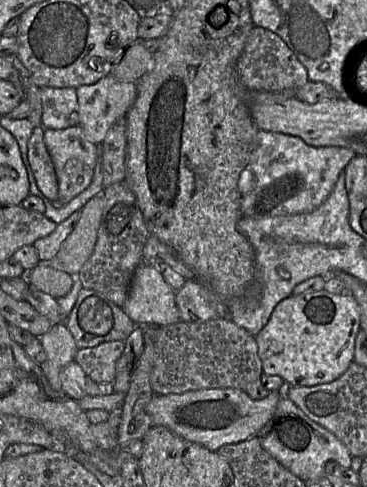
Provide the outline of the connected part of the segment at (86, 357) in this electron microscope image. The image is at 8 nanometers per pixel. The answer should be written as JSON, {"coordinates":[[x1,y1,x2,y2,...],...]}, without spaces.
{"coordinates":[[124,341,103,342,95,347,78,349,74,361,96,383,109,384,115,380,116,364,124,348]]}

